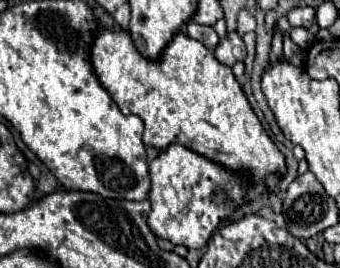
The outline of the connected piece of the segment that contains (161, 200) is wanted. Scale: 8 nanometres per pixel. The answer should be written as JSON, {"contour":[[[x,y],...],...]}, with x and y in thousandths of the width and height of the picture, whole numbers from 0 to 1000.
{"contour":[[[506,534],[488,556],[471,563],[459,593],[441,601],[441,660],[447,660],[447,705],[441,705],[441,757],[447,787],[435,802],[435,847],[459,884],[500,892],[518,914],[541,914],[553,929],[600,929],[612,892],[624,884],[629,854],[641,854],[653,832],[676,825],[682,802],[735,757],[735,728],[747,713],[747,675],[729,638],[682,638],[659,616],[529,541]]]}

